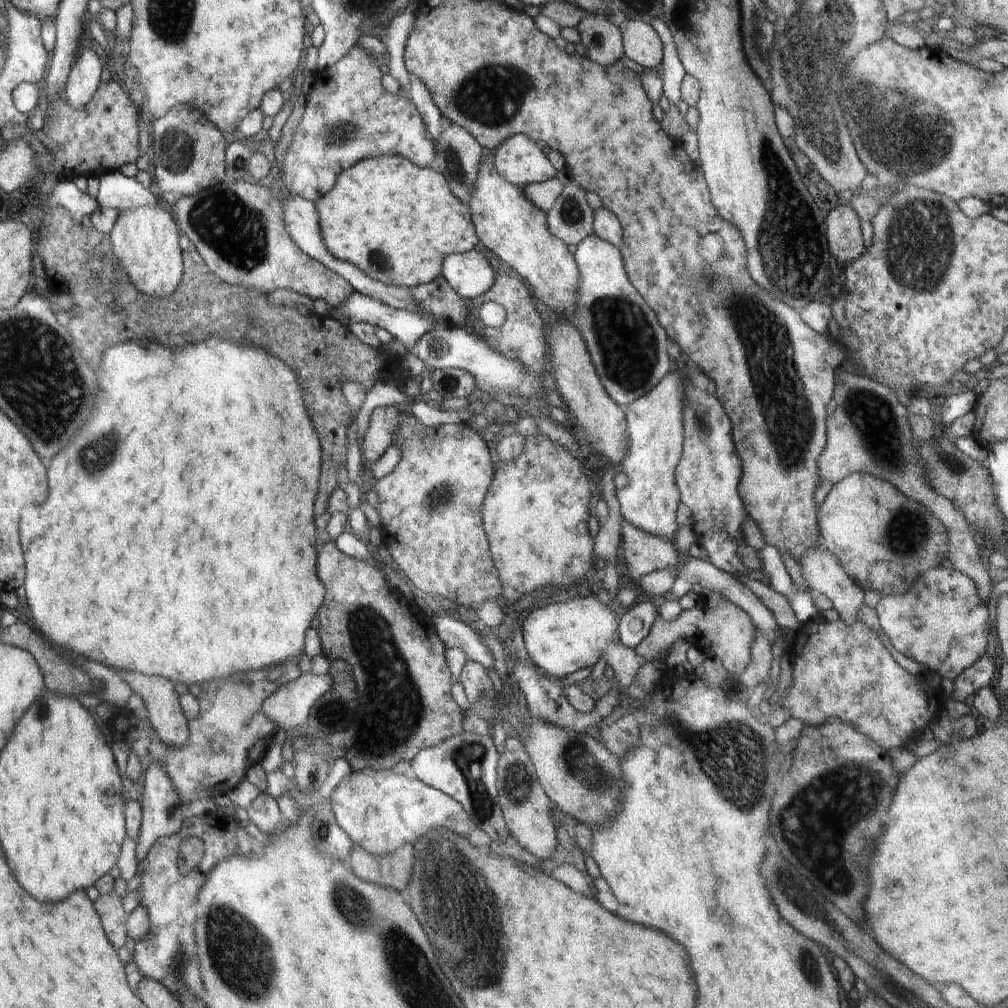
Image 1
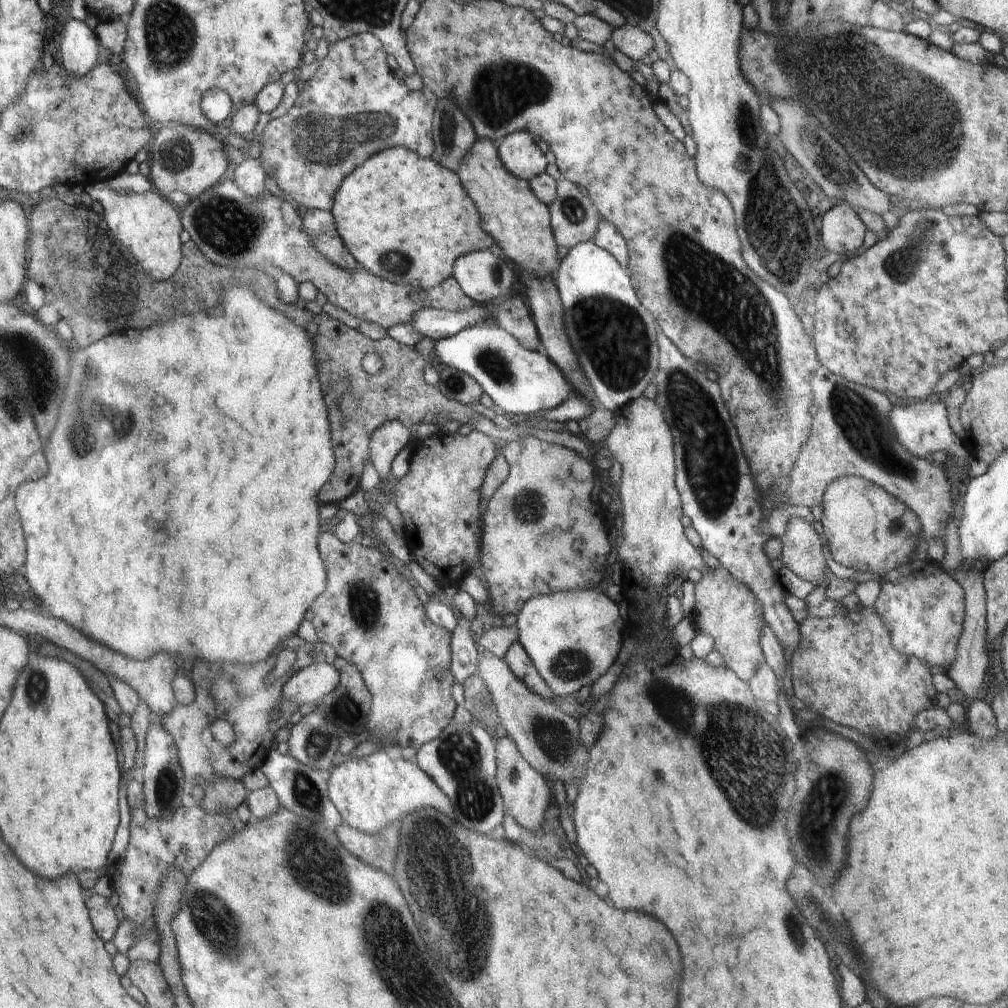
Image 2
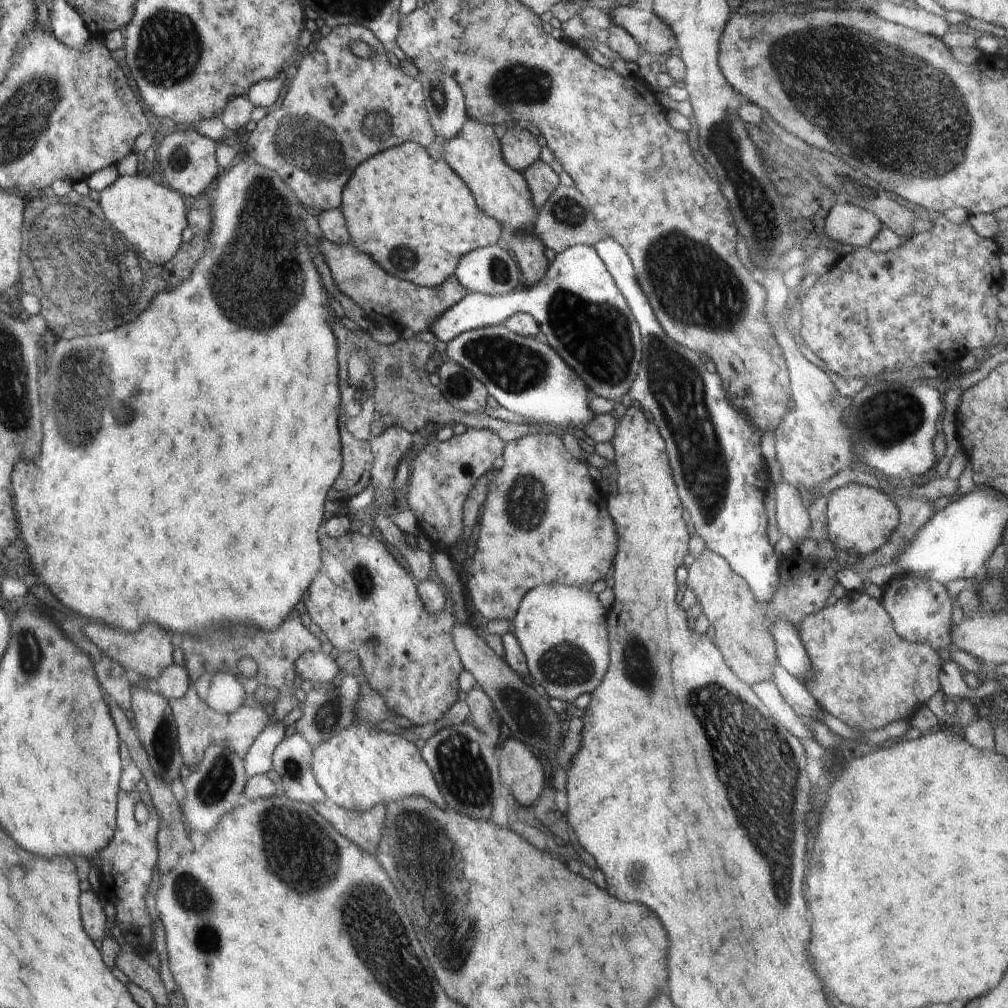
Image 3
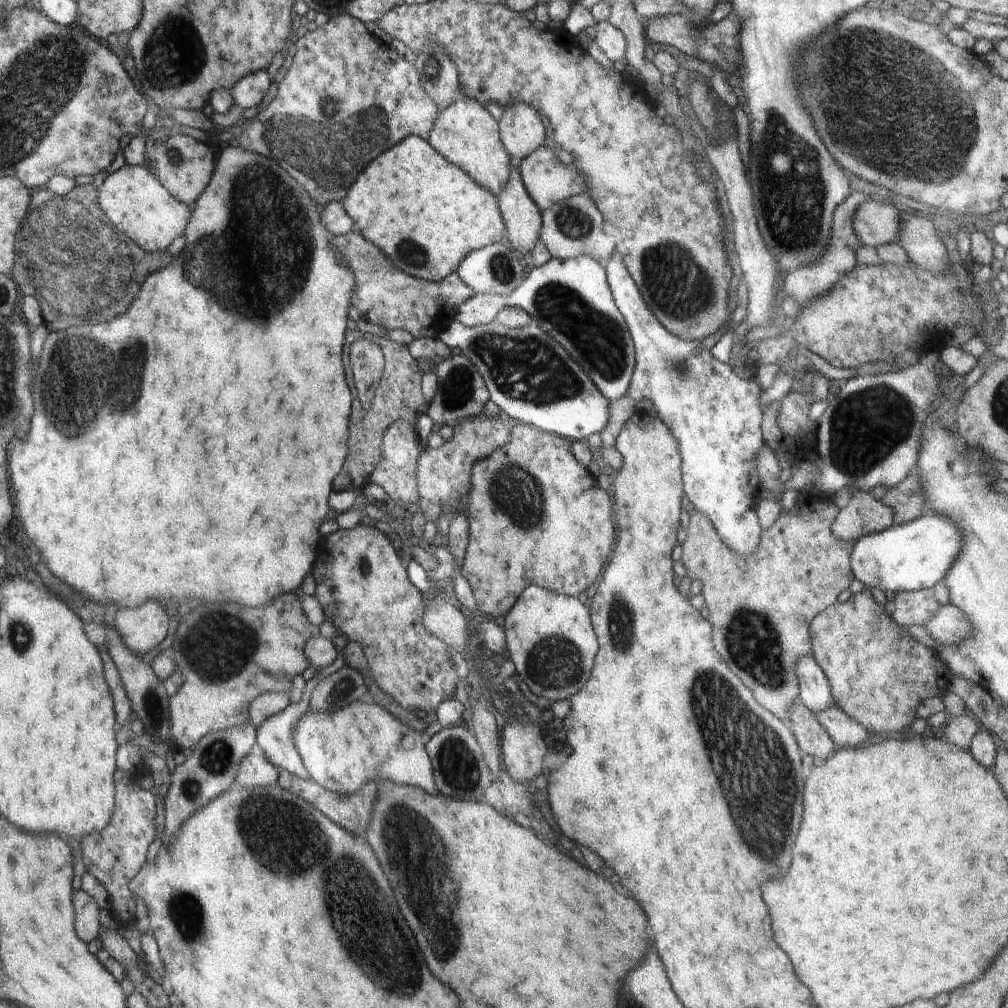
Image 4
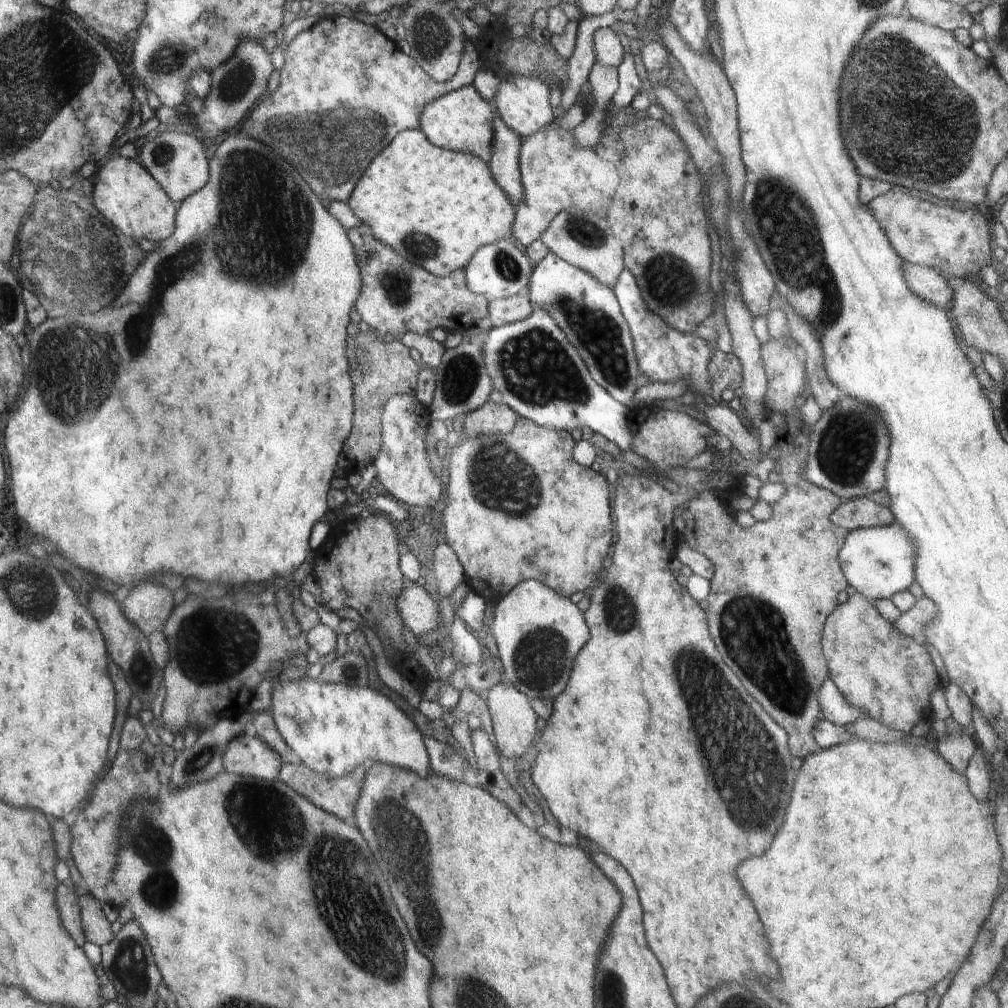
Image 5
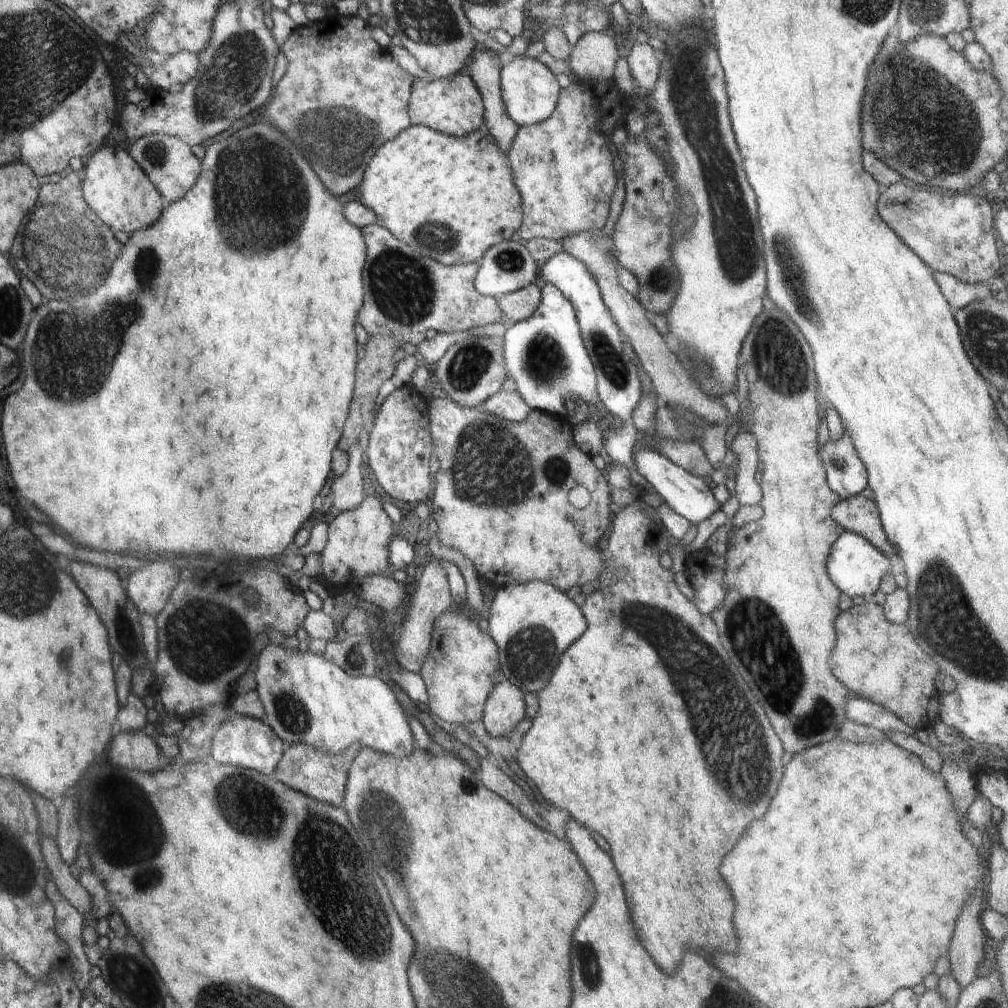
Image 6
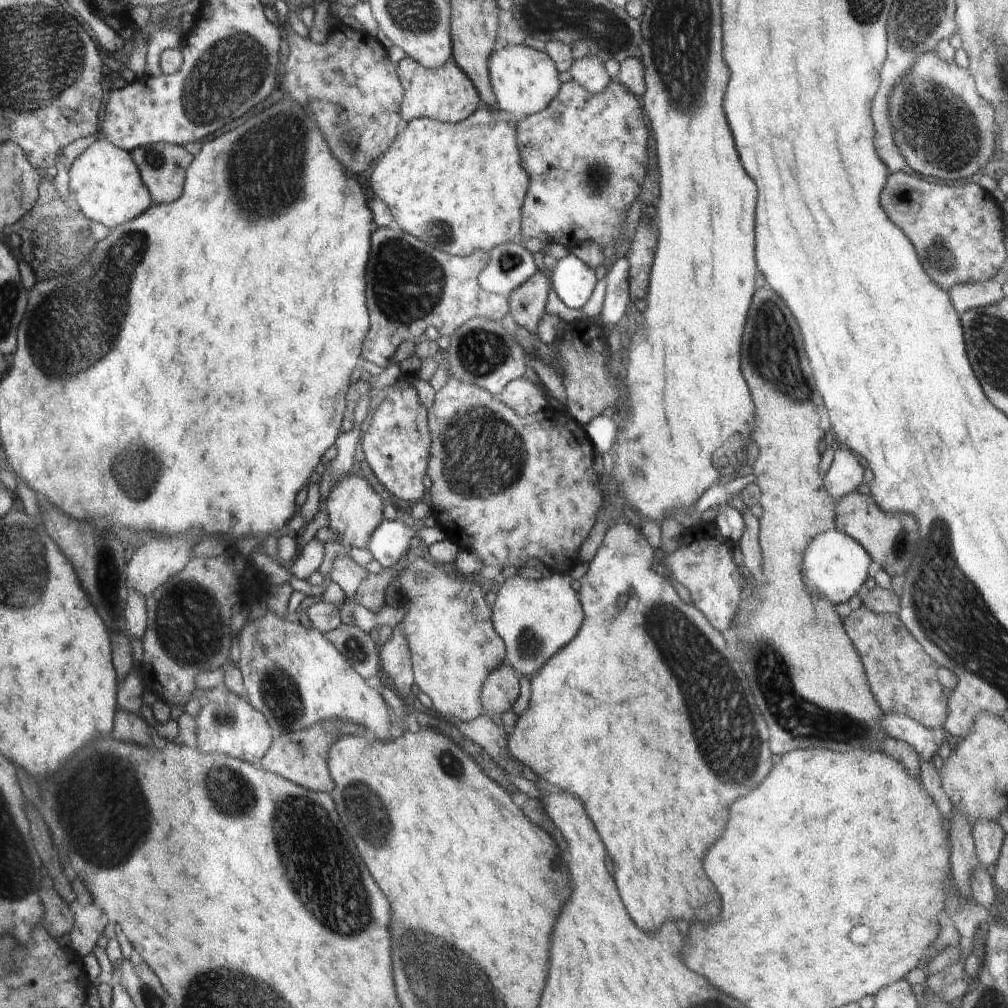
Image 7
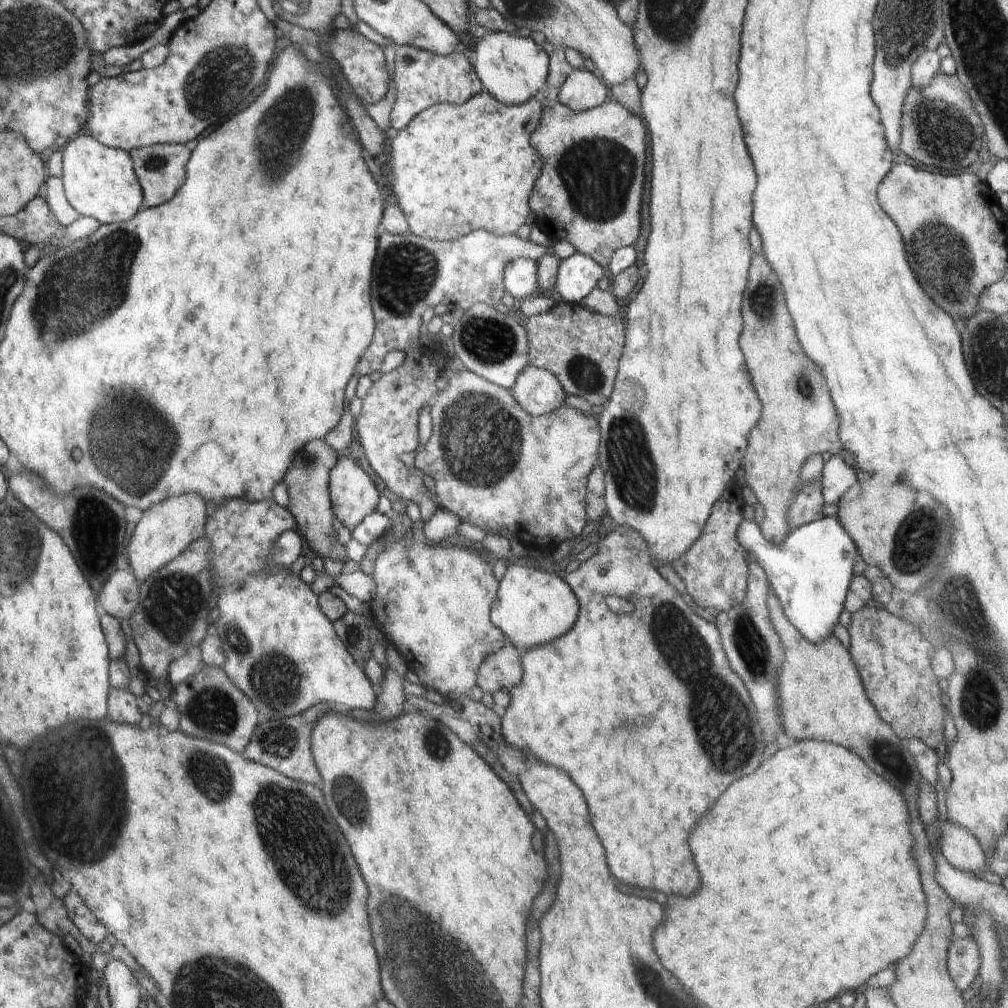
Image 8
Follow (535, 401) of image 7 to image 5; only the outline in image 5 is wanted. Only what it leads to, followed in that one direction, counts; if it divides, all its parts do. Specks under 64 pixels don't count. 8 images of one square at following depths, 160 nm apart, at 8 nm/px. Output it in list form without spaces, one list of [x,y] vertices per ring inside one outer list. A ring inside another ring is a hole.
[[[488,400],[482,407],[466,415],[464,431],[460,436],[465,435],[469,439],[492,433],[508,434],[514,430],[519,417],[510,406]]]

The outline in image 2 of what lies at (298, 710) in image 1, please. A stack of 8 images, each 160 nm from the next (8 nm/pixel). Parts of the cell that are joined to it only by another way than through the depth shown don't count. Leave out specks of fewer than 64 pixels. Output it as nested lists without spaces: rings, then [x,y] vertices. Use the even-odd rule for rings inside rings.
[[[314,661],[293,675],[283,686],[283,698],[295,702],[301,710],[312,708],[338,686],[340,675],[330,663]]]

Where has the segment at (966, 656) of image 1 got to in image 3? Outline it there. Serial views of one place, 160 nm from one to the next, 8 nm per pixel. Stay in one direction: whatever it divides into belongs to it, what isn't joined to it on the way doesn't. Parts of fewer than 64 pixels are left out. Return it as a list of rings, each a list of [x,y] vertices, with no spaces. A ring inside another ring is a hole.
[[[903,574],[893,576],[882,588],[882,606],[890,618],[893,628],[908,642],[924,642],[932,646],[934,650],[946,648],[951,650],[950,630],[952,629],[952,600],[944,584],[934,582],[931,579],[924,579]]]

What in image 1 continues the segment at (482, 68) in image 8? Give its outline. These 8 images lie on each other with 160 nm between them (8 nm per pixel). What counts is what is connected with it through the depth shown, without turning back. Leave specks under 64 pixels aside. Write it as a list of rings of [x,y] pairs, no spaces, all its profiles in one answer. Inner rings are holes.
[[[520,133],[496,148],[493,165],[506,182],[519,187],[550,180],[557,173],[542,144]]]

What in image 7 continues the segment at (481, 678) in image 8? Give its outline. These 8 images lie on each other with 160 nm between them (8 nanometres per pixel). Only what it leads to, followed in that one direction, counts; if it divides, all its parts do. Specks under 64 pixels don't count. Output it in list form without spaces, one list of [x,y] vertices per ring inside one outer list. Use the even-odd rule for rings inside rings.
[[[507,662],[492,670],[482,684],[482,711],[492,718],[498,718],[504,712],[512,711],[512,706],[519,699],[520,675]]]

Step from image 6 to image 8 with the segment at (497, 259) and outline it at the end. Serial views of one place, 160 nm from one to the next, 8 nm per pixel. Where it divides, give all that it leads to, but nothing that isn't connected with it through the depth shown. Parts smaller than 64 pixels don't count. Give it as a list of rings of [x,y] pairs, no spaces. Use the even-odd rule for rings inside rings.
[[[514,258],[504,268],[505,290],[508,291],[516,302],[528,300],[531,295],[540,295],[538,288],[537,262],[530,258]]]

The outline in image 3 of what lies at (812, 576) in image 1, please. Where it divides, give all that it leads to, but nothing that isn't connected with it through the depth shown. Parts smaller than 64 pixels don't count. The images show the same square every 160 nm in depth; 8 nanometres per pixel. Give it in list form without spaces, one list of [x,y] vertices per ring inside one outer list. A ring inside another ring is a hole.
[[[782,480],[775,486],[774,498],[776,525],[782,535],[788,536],[798,547],[811,530],[811,521],[802,504],[800,489]]]

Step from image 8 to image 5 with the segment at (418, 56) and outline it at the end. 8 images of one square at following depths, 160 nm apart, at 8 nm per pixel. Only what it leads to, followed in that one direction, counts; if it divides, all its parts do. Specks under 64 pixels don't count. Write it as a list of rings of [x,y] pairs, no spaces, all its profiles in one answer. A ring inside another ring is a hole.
[[[472,84],[429,102],[421,114],[420,129],[426,134],[426,138],[434,142],[437,147],[474,155],[487,164],[493,148],[494,119],[495,112],[492,104],[488,104]]]

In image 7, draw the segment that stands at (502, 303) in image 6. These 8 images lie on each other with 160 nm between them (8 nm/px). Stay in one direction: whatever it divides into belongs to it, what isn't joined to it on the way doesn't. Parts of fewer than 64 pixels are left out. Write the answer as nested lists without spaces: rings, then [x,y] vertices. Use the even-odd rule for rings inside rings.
[[[537,270],[532,277],[516,288],[508,297],[509,314],[514,322],[532,335],[537,334],[538,324],[545,314],[551,280],[542,270]]]

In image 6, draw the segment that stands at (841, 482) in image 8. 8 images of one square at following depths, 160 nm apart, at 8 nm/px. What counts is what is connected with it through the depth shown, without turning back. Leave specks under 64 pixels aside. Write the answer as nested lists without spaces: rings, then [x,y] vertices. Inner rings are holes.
[[[845,430],[839,439],[829,439],[825,444],[818,445],[818,448],[819,457],[826,473],[827,483],[842,499],[860,495],[860,492],[869,486],[867,468],[862,460],[860,460],[860,455],[854,446],[853,438],[848,431]]]

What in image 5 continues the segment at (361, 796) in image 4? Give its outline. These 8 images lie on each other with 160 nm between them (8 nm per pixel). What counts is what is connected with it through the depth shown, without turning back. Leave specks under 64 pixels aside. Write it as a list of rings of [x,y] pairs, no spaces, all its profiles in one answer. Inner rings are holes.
[[[294,760],[285,762],[281,766],[280,777],[278,780],[286,783],[289,787],[293,787],[298,794],[305,796],[314,806],[344,819],[345,821],[354,821],[355,806],[358,802],[358,797],[362,792],[363,782],[365,781],[368,771],[368,765],[362,763],[358,765],[352,772],[340,778],[333,779],[325,774],[314,772],[306,765]]]

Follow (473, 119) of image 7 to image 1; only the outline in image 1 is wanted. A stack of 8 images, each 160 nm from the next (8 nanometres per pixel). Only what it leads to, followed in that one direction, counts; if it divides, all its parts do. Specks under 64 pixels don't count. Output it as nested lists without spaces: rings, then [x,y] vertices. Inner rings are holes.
[[[402,155],[381,156],[359,160],[354,166],[338,174],[335,177],[334,186],[326,194],[323,194],[322,198],[319,198],[314,204],[318,211],[322,242],[326,250],[334,258],[349,262],[356,266],[356,268],[359,268],[362,274],[366,275],[369,279],[380,281],[387,285],[413,289],[419,284],[426,284],[442,276],[442,260],[444,260],[444,256],[448,256],[452,253],[465,253],[474,249],[474,246],[479,245],[479,240],[476,236],[469,210],[468,214],[466,214],[466,208],[462,206],[462,202],[450,192],[446,178],[438,171],[434,172],[430,167],[420,168],[420,166],[414,166],[411,160],[402,158]]]

